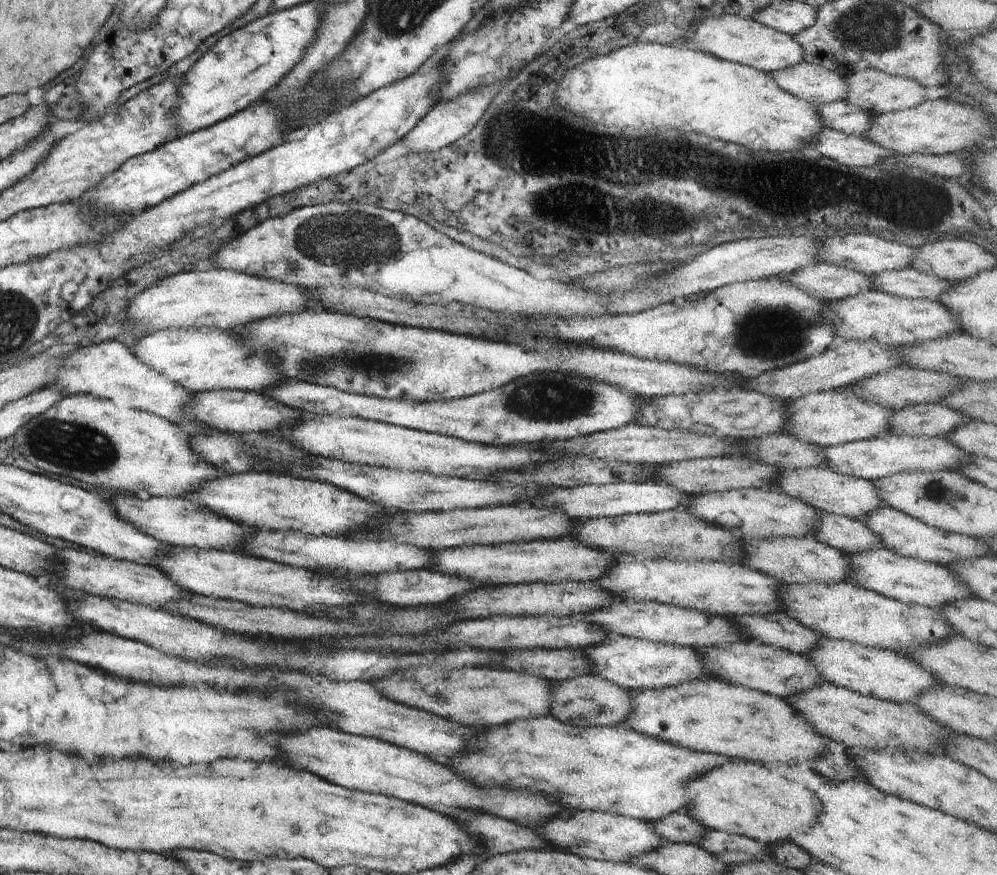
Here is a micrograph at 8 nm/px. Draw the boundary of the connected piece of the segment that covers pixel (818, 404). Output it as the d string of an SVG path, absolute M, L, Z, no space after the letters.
M852 388L808 393L794 401L793 419L797 422L795 426L798 425L798 435L795 437L821 447L871 439L889 432L889 420L895 412L876 401L862 399Z

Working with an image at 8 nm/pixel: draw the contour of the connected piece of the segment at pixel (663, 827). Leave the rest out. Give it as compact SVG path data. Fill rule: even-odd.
M676 811L652 821L653 831L668 843L699 844L703 839L704 828L697 820L683 811Z

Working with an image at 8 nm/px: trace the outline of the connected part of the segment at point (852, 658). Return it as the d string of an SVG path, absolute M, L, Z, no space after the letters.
M819 636L817 645L809 656L814 660L818 672L829 683L849 688L864 696L873 696L895 703L914 702L922 691L938 683L909 655L890 649L870 648L850 641Z

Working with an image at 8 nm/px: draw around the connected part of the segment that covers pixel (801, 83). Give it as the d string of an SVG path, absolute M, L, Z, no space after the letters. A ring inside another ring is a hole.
M806 61L772 73L776 84L796 98L804 99L818 108L844 100L848 85L837 71Z

